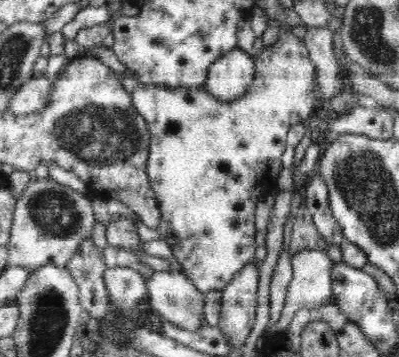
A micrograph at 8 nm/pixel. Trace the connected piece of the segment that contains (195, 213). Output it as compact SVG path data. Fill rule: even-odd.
M291 29L280 30L279 38L273 46L263 46L263 50L259 52L259 56L255 56L255 78L249 85L247 92L240 96L239 99L225 103L219 99L209 95L209 91L205 91L205 87L197 87L196 90L169 90L169 87L161 86L141 86L139 83L131 94L133 99L133 107L137 109L137 114L145 119L150 133L150 148L148 154L147 174L151 189L158 200L158 205L161 211L161 220L158 224L161 238L171 247L174 257L181 264L183 273L188 277L197 289L207 293L210 290L221 290L245 268L249 262L254 260L256 248L256 226L255 226L255 211L259 198L275 193L277 191L277 180L279 180L279 172L284 167L281 162L283 151L287 146L286 139L289 130L296 124L304 123L305 120L317 107L315 93L317 92L316 84L316 69L313 62L309 59L308 49L304 44L304 40L297 38L292 34Z

